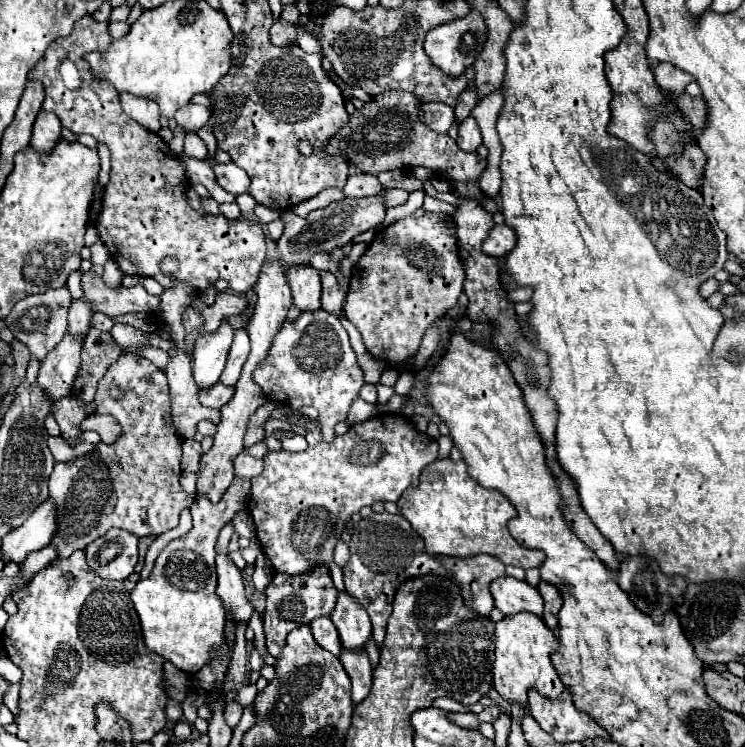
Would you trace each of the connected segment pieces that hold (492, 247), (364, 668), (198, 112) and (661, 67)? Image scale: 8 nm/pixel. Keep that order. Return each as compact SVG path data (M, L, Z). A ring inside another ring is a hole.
M494 224L494 228L490 230L488 238L484 240L484 246L482 250L488 254L488 256L506 256L516 244L516 234L510 226L506 224Z
M342 650L340 662L352 680L352 702L360 704L372 688L372 666L364 650Z
M186 104L176 112L174 120L176 120L176 126L182 128L186 134L196 134L208 122L210 114L212 114L210 106Z
M660 63L654 68L655 81L662 90L674 90L674 92L684 92L686 84L692 82L694 78L684 74L682 70L667 63Z

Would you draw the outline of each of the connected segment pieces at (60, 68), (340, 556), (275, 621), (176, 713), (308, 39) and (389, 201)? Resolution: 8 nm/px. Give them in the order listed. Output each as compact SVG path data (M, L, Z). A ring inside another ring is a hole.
M90 14L82 16L80 22L74 24L72 34L64 40L54 40L44 58L28 74L28 80L40 80L44 84L44 112L54 112L62 126L74 134L90 134L110 148L110 182L104 188L102 208L96 220L100 240L124 274L150 276L164 288L170 288L172 280L162 274L160 264L166 256L174 256L180 264L176 280L188 282L196 294L218 278L228 280L234 292L248 292L256 286L260 266L266 258L266 236L262 226L244 220L244 216L228 220L222 214L202 214L188 206L188 180L180 160L158 134L124 114L114 86L104 80L98 82L82 58L93 51L104 52L110 44L112 36L108 24L94 20Z
M340 540L340 542L336 544L336 550L334 550L334 562L336 562L338 566L346 566L348 560L350 560L350 550L348 550L348 546Z
M318 566L314 572L306 572L298 576L274 574L264 594L266 594L266 612L264 612L266 648L274 658L278 658L278 654L282 652L286 634L290 634L294 628L302 624L310 624L318 616L328 616L334 610L336 598L338 598L338 592L332 584L332 578L326 566Z
M168 696L168 702L166 702L166 718L168 720L174 720L174 722L182 722L184 720L184 712L182 712L182 704L172 700Z
M304 28L300 32L300 38L298 38L297 44L305 52L322 54L322 48L320 46L320 43L317 42L315 38L310 36L310 34L308 34Z
M382 190L380 194L382 194L384 200L386 200L386 208L404 204L404 202L408 200L408 192L404 192L404 190Z

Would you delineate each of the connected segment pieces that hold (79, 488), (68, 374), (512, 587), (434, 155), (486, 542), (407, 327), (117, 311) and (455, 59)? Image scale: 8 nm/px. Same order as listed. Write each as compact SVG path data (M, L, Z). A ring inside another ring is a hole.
M123 353L114 364L110 364L106 374L98 380L94 402L96 402L94 414L112 416L122 426L122 434L112 444L100 440L90 454L78 456L70 462L58 462L54 466L48 484L50 484L50 500L54 502L56 508L58 530L52 538L52 546L56 548L58 558L68 558L74 550L84 550L90 542L102 538L110 528L130 530L132 534L138 534L138 538L168 532L178 526L180 510L192 506L194 502L194 498L190 498L178 482L182 472L180 468L182 440L178 438L176 430L168 426L168 420L172 418L172 406L165 373L148 359L132 353Z
M64 336L62 342L40 362L40 372L36 384L54 404L72 390L72 382L80 368L82 340L74 336Z
M504 576L492 582L490 590L494 592L494 602L500 612L506 616L514 612L534 612L536 616L542 616L542 596L536 588L532 588L528 582Z
M386 92L372 98L362 108L358 108L348 122L334 134L326 144L326 154L344 156L360 172L380 174L390 170L412 172L416 166L428 168L432 174L448 182L478 182L486 170L486 160L476 152L462 152L458 144L448 134L430 130L420 120L420 110L424 102L418 102L410 92Z
M436 460L426 466L420 474L420 486L406 490L396 502L398 510L412 528L422 536L426 550L438 556L472 558L474 554L490 554L500 558L504 564L534 568L540 566L544 554L540 550L528 550L520 546L508 532L506 522L514 518L514 506L498 492L482 488L468 476L464 460Z
M428 212L420 218L408 216L380 230L368 246L366 254L356 262L350 278L350 290L346 294L344 316L360 330L368 352L376 360L384 362L386 368L402 370L404 362L416 356L424 330L458 304L458 296L462 294L462 282L464 268L458 254L456 226L452 216L434 212Z
M84 272L82 288L88 302L94 304L94 310L114 317L129 312L140 312L146 316L156 316L161 311L160 296L152 296L146 292L142 284L134 288L120 288L112 290L104 286L104 280L94 272Z
M470 12L464 18L456 18L452 22L446 22L438 28L432 28L426 34L424 40L424 50L428 54L428 58L432 60L434 66L438 66L446 76L456 78L460 76L468 66L474 64L476 56L480 54L482 46L486 42L486 26L484 26L484 18L478 12Z

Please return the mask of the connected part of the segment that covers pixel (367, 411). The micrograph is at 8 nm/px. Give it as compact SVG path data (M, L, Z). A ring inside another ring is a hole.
M356 398L352 408L350 408L348 422L350 424L358 424L358 422L364 422L364 420L374 418L374 416L378 416L378 408L374 404L366 404L362 398Z

